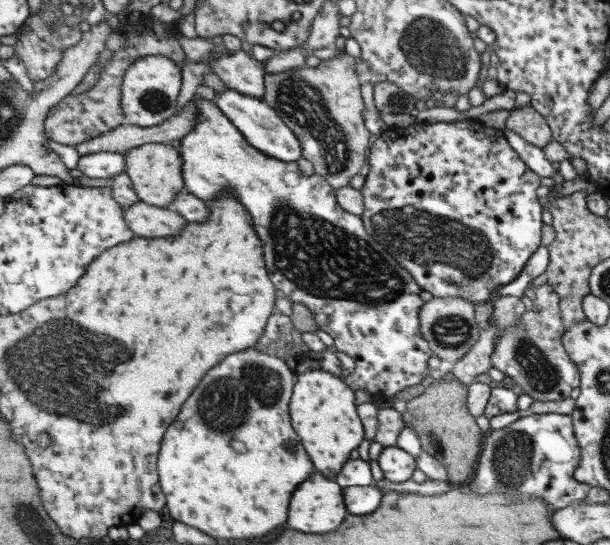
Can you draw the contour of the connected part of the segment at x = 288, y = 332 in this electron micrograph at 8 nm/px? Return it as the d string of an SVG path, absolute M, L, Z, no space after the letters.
M275 311L269 317L268 327L258 341L257 349L285 359L298 375L322 369L338 376L346 374L334 352L318 353L304 342L304 331L297 329L292 317Z

